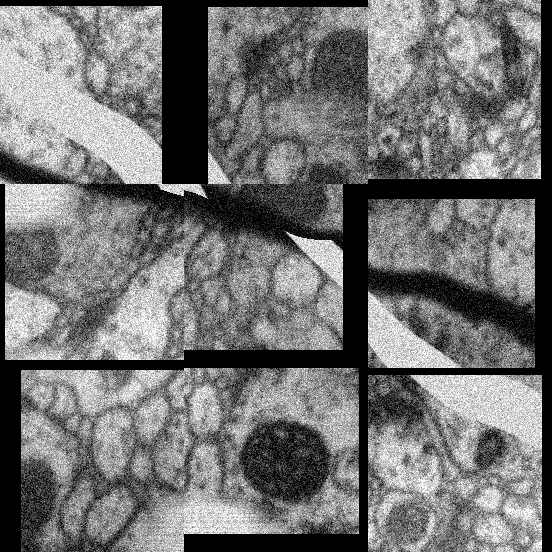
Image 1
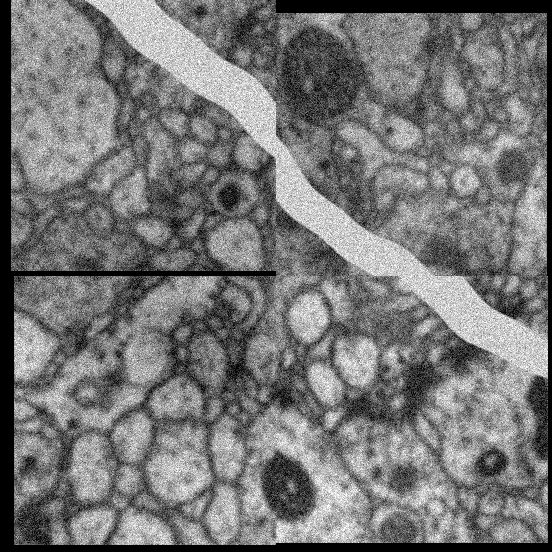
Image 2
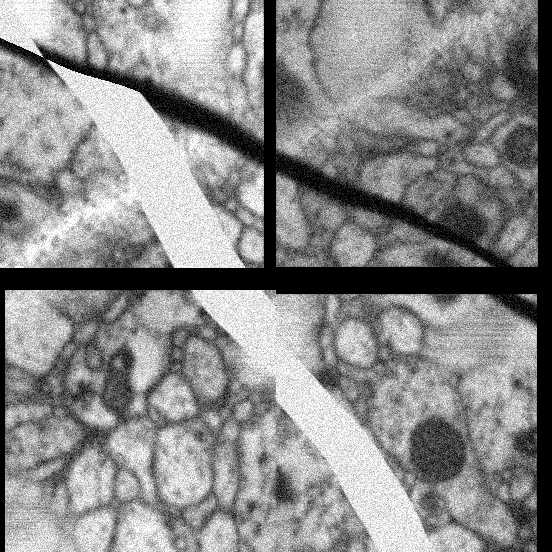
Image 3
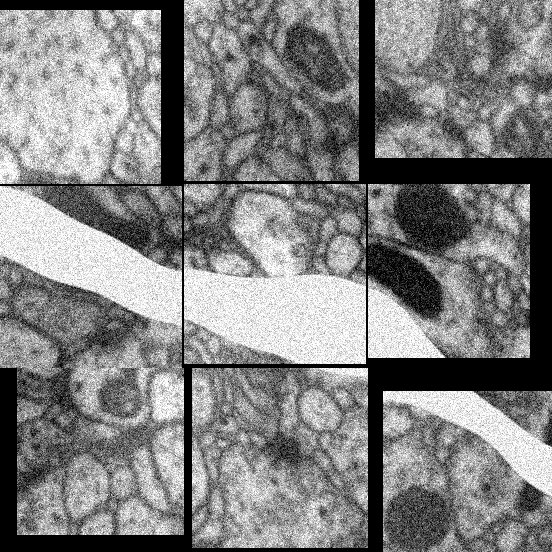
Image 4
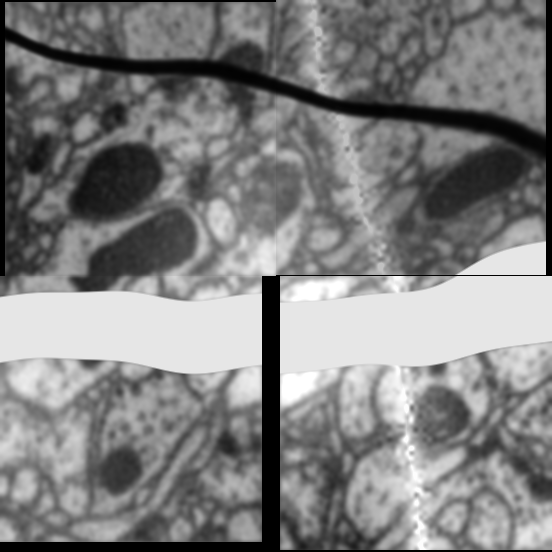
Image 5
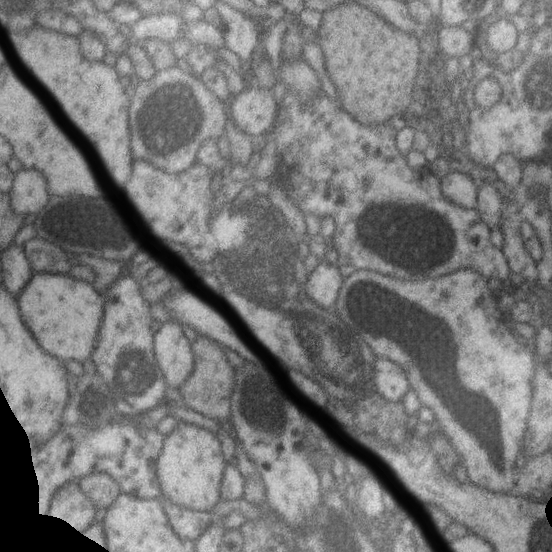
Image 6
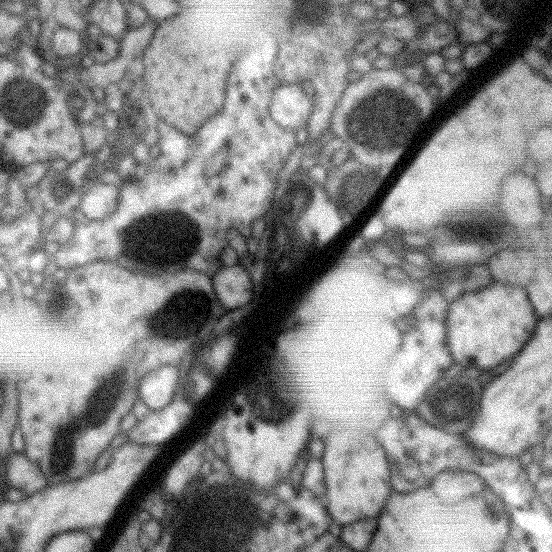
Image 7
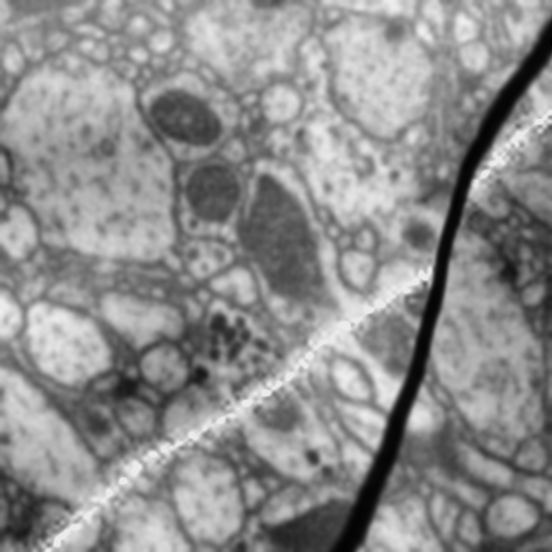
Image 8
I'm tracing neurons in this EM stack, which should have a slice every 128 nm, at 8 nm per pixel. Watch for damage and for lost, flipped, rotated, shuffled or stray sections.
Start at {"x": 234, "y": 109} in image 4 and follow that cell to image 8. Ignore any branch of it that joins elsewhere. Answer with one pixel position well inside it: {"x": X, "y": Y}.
{"x": 279, "y": 103}

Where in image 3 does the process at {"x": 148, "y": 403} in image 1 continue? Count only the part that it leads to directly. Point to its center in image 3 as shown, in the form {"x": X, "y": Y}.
{"x": 131, "y": 445}

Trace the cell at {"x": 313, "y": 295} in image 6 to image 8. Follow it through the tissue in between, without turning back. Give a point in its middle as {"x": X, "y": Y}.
{"x": 357, "y": 268}

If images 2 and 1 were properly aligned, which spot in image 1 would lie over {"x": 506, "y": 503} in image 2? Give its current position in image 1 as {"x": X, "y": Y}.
{"x": 506, "y": 499}

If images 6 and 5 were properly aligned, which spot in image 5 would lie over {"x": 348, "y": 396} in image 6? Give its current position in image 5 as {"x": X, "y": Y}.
{"x": 170, "y": 382}

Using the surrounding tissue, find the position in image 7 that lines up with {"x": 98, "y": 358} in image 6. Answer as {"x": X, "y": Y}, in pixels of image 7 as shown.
{"x": 461, "y": 364}

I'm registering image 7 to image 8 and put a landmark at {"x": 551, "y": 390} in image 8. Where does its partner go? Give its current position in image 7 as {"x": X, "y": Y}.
{"x": 10, "y": 412}

